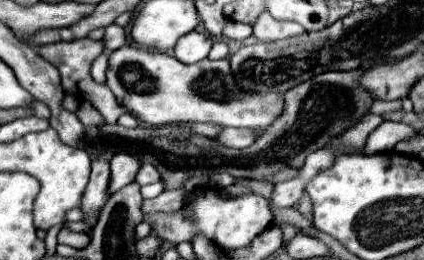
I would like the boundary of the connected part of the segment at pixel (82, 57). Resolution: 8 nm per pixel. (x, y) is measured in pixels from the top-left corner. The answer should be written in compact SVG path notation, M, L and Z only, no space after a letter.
M88 37L76 39L76 41L66 41L66 43L62 41L62 43L52 43L52 45L42 45L42 47L38 47L38 53L60 71L64 91L76 95L78 101L88 101L92 107L96 107L96 109L100 111L100 115L106 119L106 123L116 123L118 117L128 111L126 107L118 105L114 93L110 91L110 87L108 87L106 83L96 83L96 81L92 79L92 75L88 73L92 61L94 61L100 53L104 53L104 47L102 47L100 41L92 41L92 39L88 39Z

